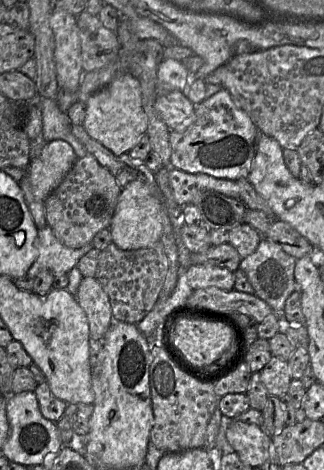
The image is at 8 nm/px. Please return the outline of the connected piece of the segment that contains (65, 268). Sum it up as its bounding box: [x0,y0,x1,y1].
[27,225,92,278]

